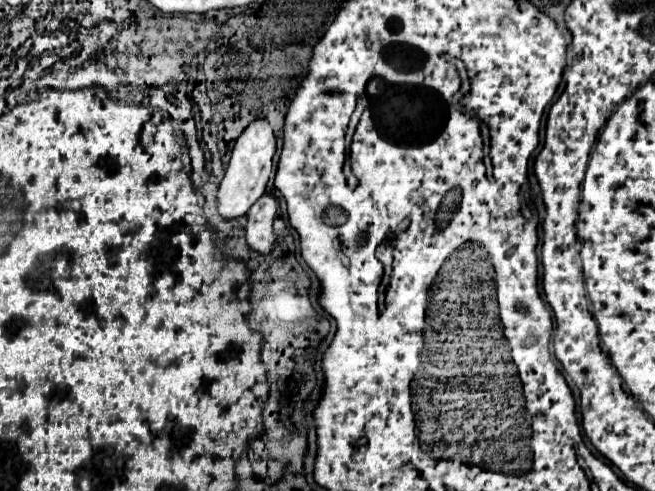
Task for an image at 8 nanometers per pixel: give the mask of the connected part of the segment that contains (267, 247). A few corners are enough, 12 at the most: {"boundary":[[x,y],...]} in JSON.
{"boundary":[[271,195],[247,213],[247,243],[259,253],[271,253],[277,235],[273,219],[277,203]]}

